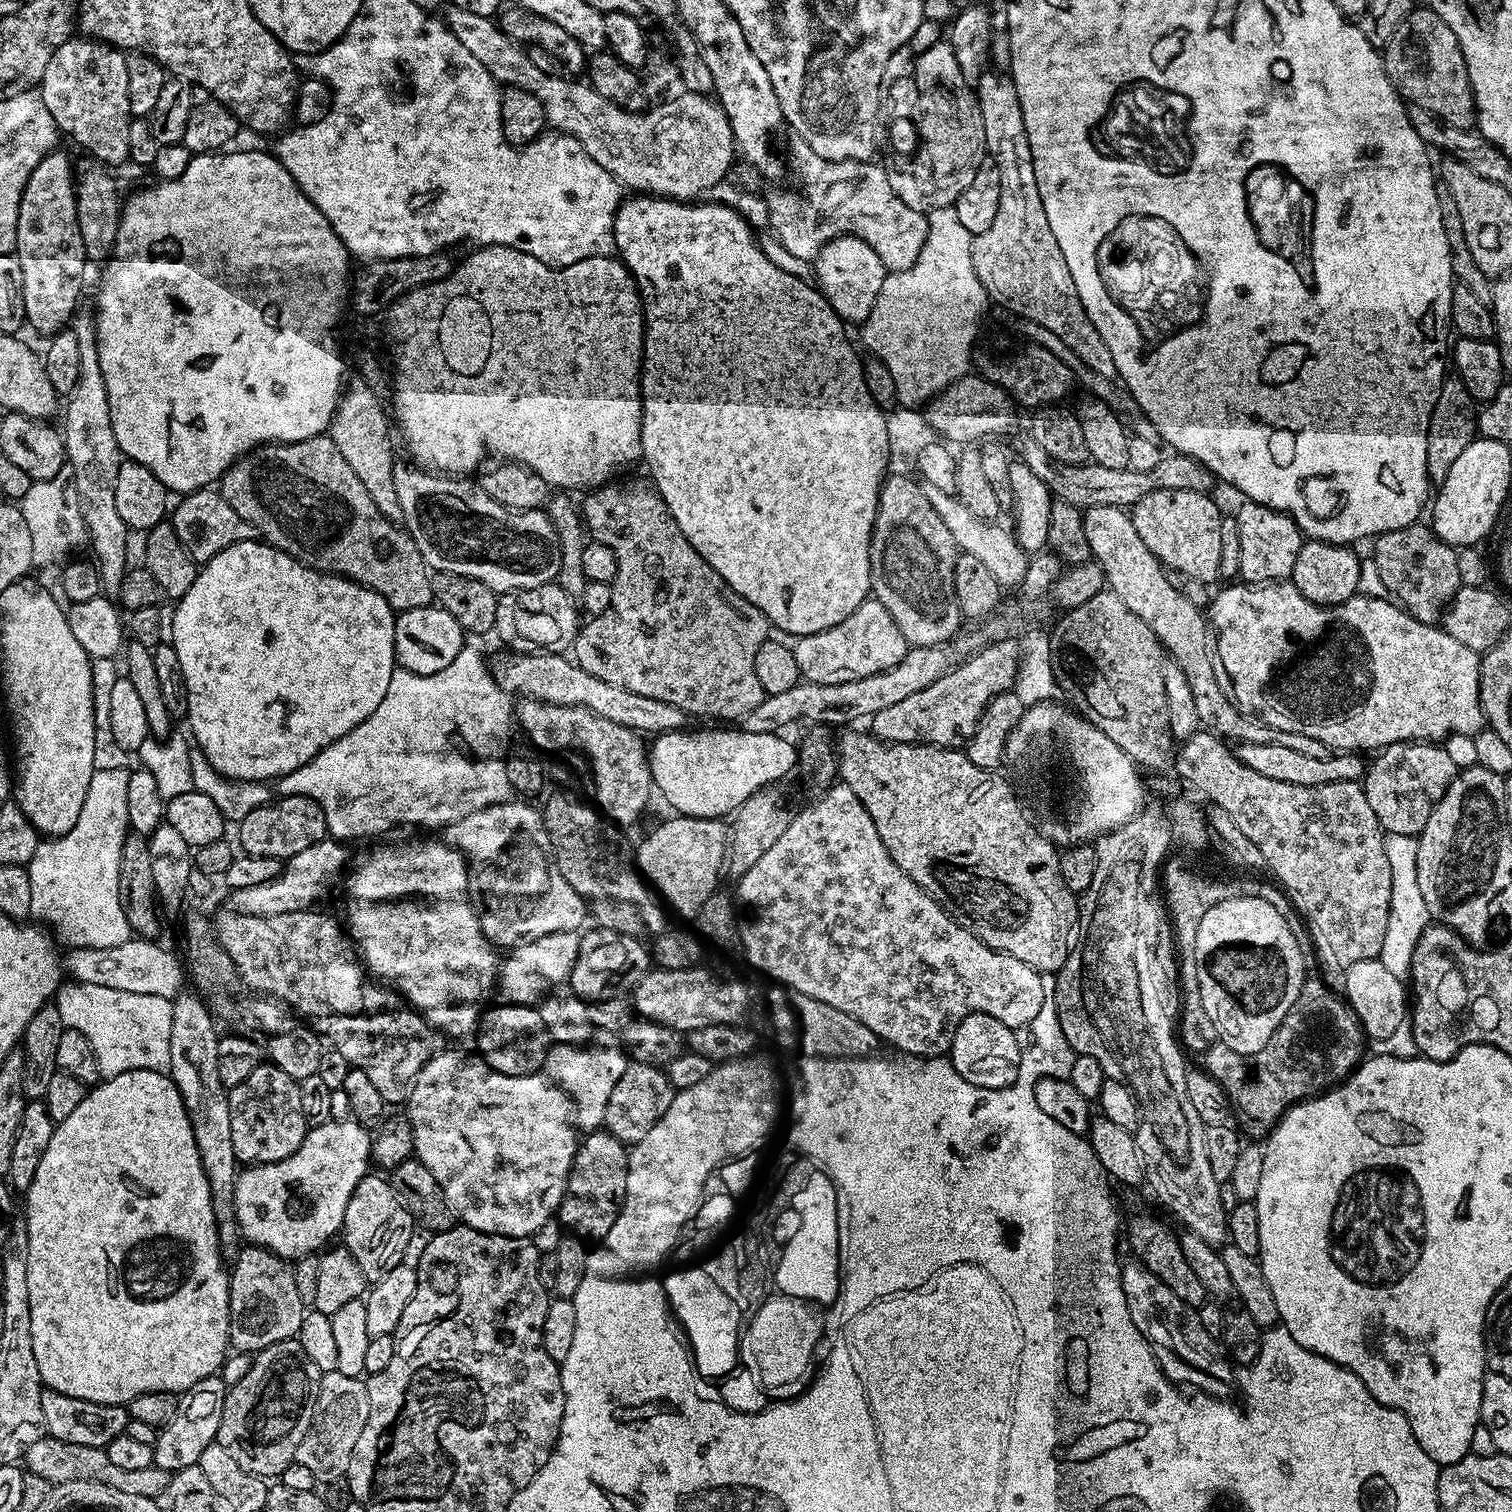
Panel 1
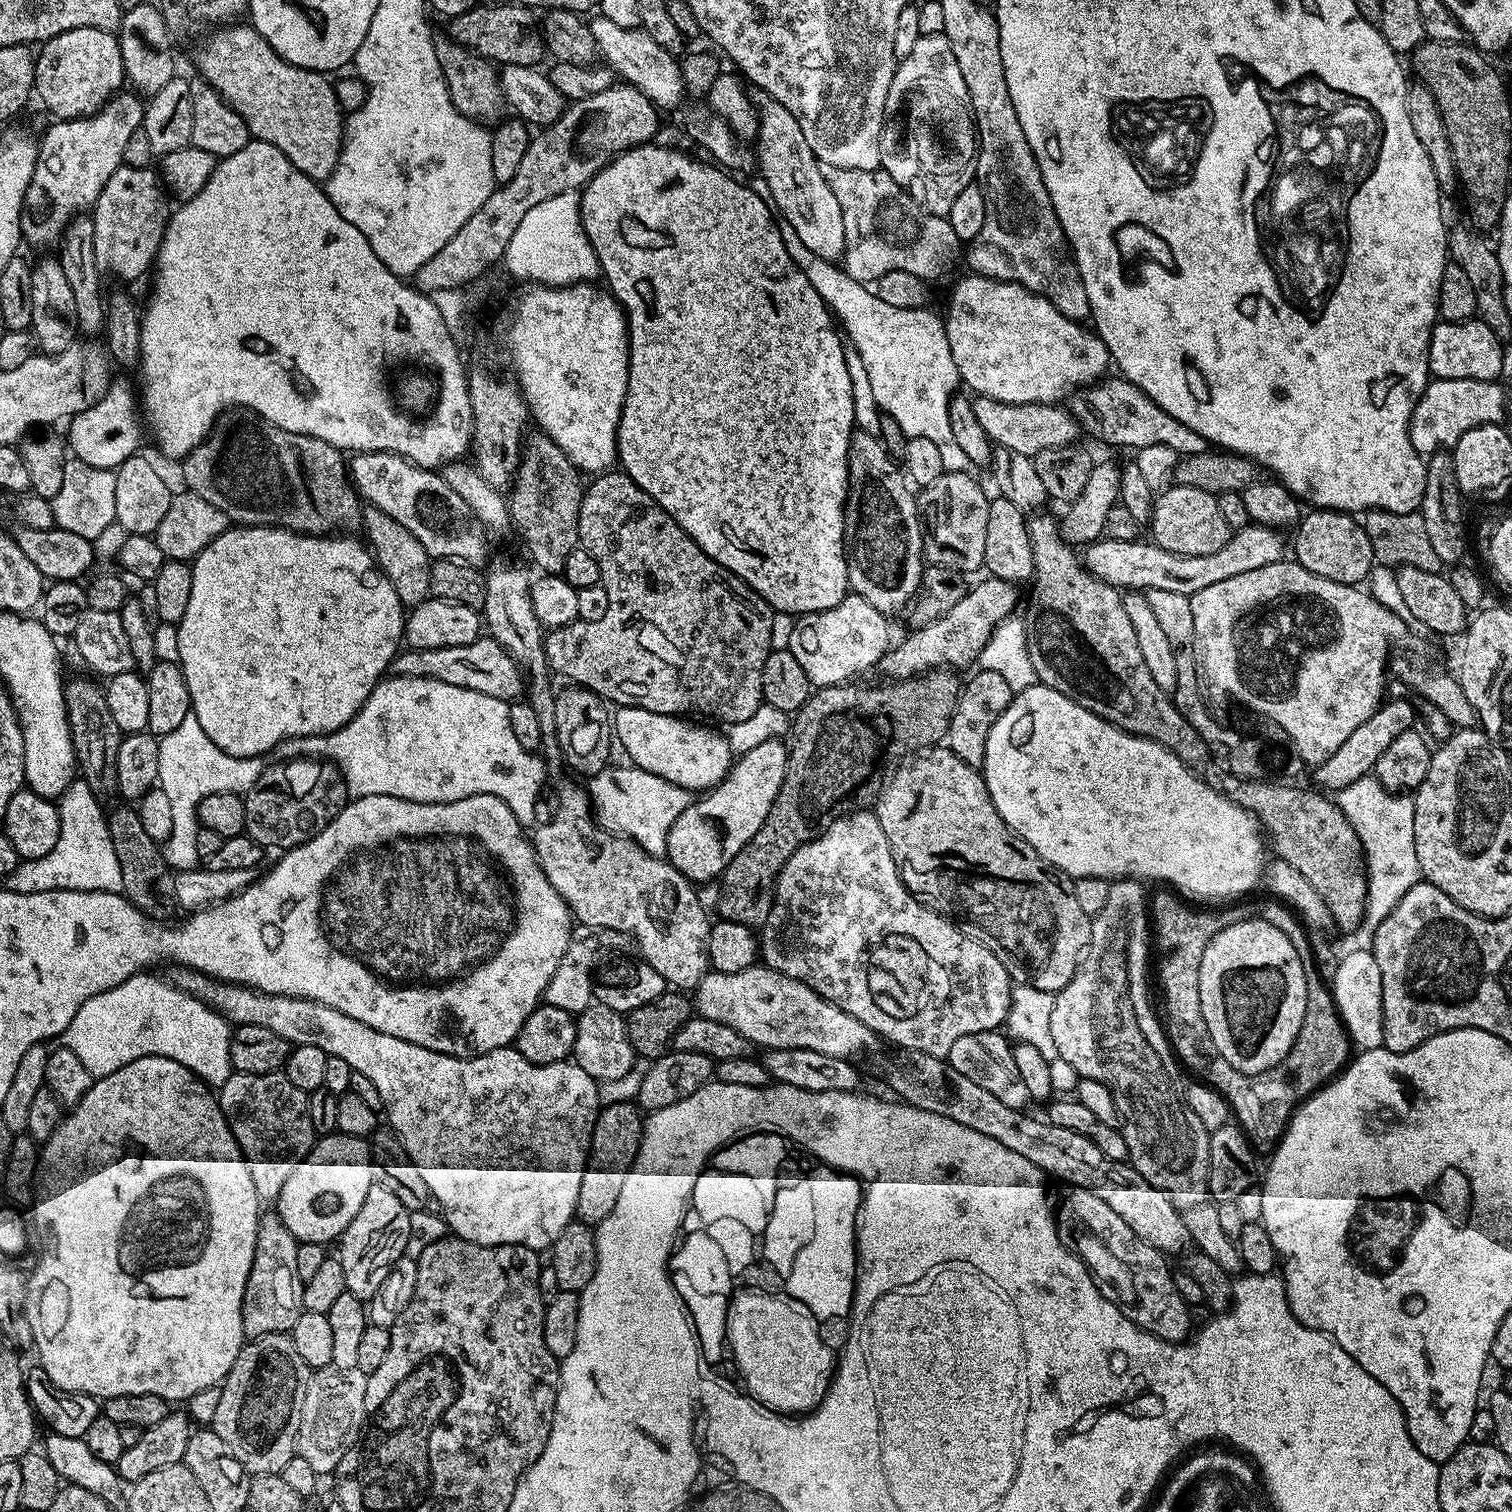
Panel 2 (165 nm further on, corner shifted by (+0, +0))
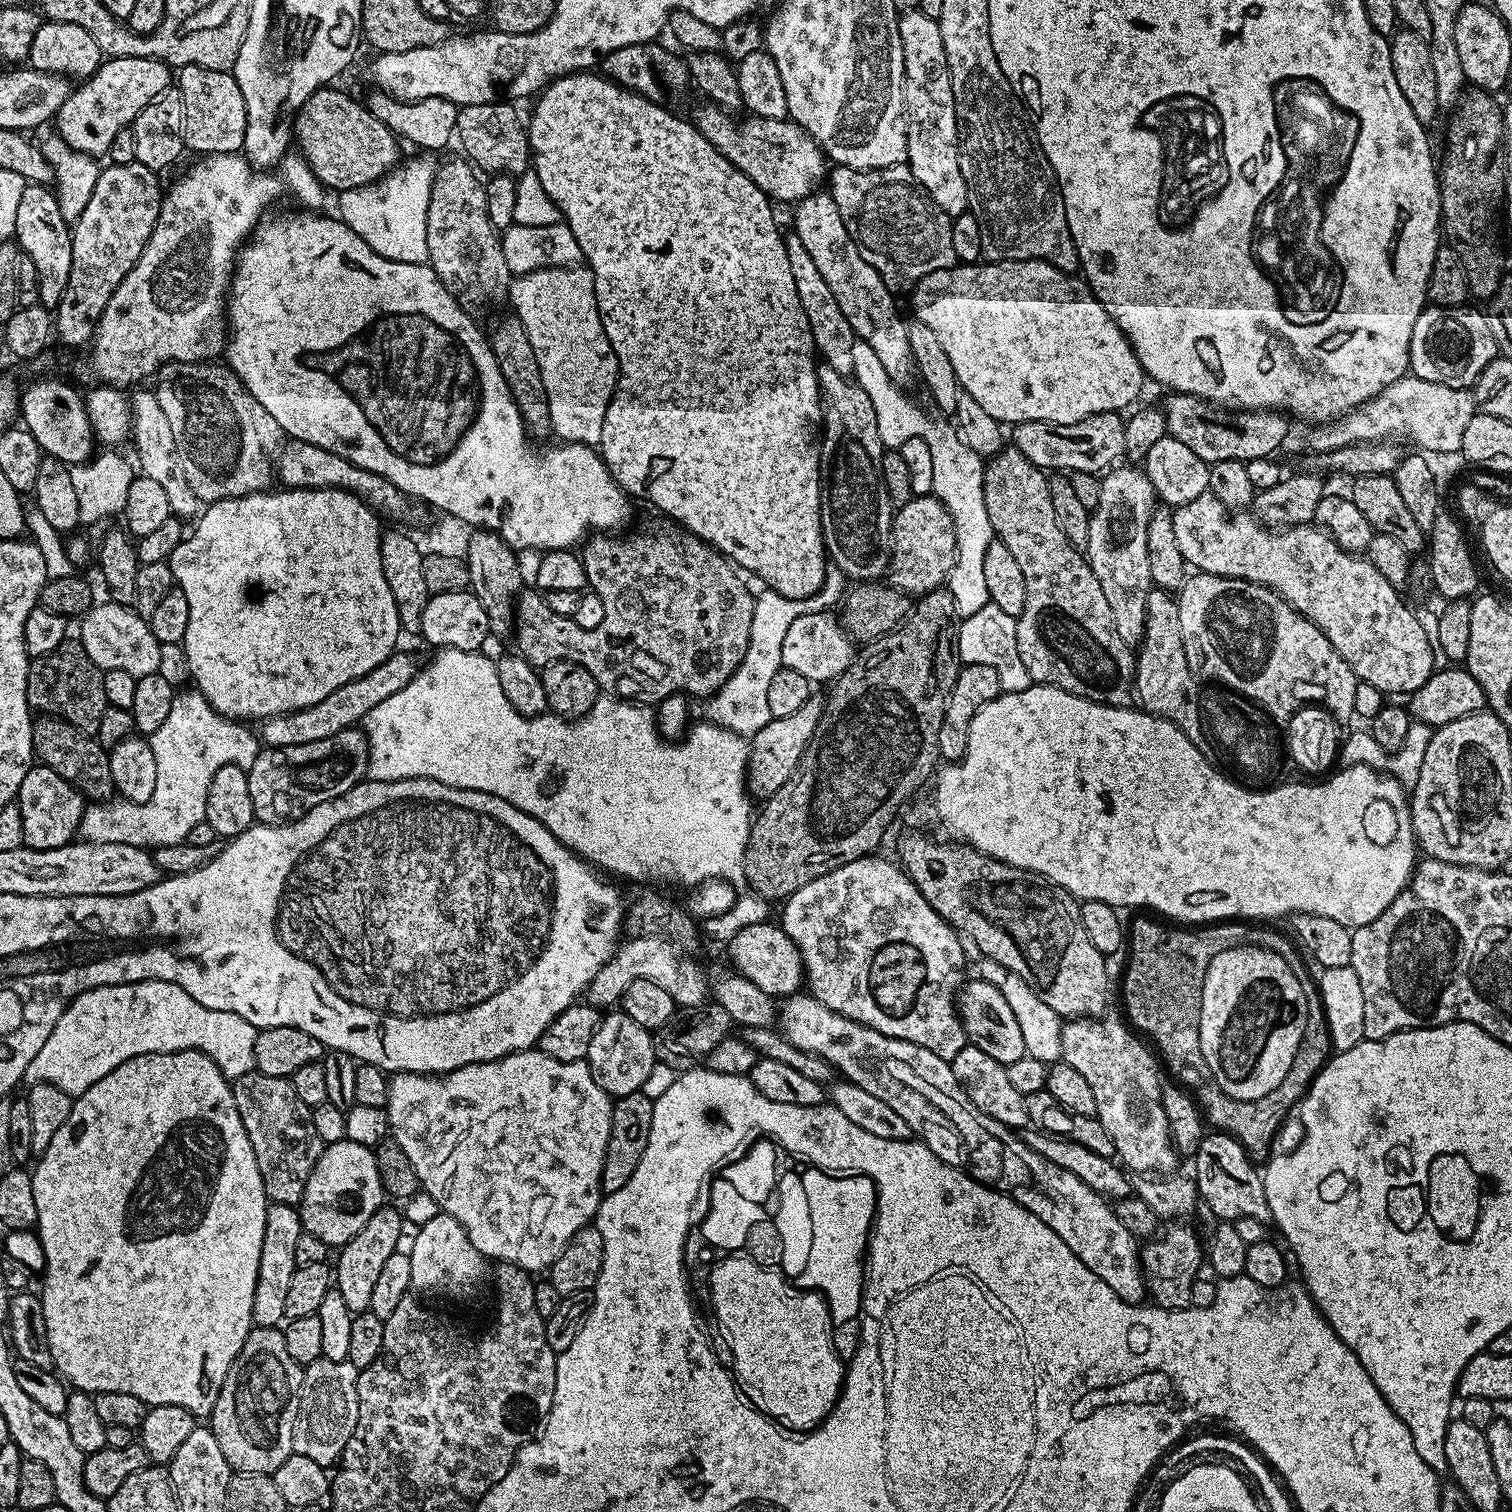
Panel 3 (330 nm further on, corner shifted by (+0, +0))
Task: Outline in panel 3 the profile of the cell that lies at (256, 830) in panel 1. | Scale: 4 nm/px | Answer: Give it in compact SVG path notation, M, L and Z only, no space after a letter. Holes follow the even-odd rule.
M359 727L347 728L330 738L319 742L302 742L302 746L282 746L281 748L261 747L258 758L248 769L250 782L250 802L254 802L254 814L261 824L288 824L291 820L300 820L314 806L330 802L361 783L368 774L368 737Z

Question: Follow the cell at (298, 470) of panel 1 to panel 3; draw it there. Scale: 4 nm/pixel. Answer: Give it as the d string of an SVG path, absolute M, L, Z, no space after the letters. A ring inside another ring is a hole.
M170 360L167 364L160 365L154 376L155 380L154 391L158 398L158 406L162 406L163 412L166 413L166 419L170 422L170 430L174 430L174 443L178 446L178 458L182 458L182 467L186 473L187 480L190 481L190 490L194 490L194 494L199 500L205 505L210 505L219 500L249 496L252 492L266 492L273 487L274 457L279 453L286 439L286 434L282 430L280 422L274 418L274 414L270 410L266 410L266 406L262 402L258 402L258 398L254 394L250 394L244 389L244 384L232 373L231 368L220 362L197 362L191 364L181 360Z

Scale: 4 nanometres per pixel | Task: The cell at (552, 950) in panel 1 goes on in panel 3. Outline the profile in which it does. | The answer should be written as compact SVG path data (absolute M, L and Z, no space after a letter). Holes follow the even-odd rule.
M640 935L644 936L636 936L633 940L628 941L625 939L617 947L616 954L608 959L606 966L602 966L602 970L598 970L598 974L594 974L594 978L586 989L587 1003L593 1004L594 1007L601 1010L611 1009L623 1001L626 986L639 980L658 982L658 986L662 986L662 990L666 990L666 994L670 994L670 998L674 998L674 1002L681 1009L699 1008L709 999L710 976L708 980L703 966L698 961L691 960L674 941L667 940L667 938L672 939L667 935Z

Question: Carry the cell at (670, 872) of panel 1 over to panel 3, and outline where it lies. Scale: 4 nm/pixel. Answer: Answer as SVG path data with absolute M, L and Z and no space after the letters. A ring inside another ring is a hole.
M809 696L806 702L802 702L799 710L794 710L794 714L786 714L786 718L772 718L762 730L751 737L747 781L748 791L753 797L773 796L782 782L786 782L786 778L790 778L790 774L794 774L794 770L800 765L802 754L824 713L824 700L818 696Z

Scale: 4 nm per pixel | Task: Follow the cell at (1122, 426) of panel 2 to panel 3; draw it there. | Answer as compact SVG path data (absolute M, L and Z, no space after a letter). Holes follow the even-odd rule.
M1172 392L1171 394L1165 395L1168 396L1162 403L1163 411L1167 415L1167 435L1178 438L1178 442L1182 442L1186 445L1193 454L1198 454L1198 458L1202 458L1207 462L1207 464L1212 465L1214 462L1230 462L1231 460L1243 460L1245 462L1250 460L1257 460L1258 458L1272 458L1277 454L1276 451L1284 444L1284 439L1288 436L1288 423L1290 423L1289 417L1283 412L1277 412L1275 410L1236 410L1229 411L1229 409L1218 405L1212 404L1209 400L1203 400L1197 396L1191 396L1185 392Z

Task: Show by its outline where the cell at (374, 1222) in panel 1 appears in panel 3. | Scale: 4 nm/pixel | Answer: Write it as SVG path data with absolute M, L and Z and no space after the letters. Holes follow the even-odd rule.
M381 1206L354 1234L354 1238L347 1240L339 1249L340 1257L334 1263L334 1286L342 1294L346 1306L350 1306L353 1314L367 1312L370 1309L370 1298L374 1294L374 1285L378 1282L378 1273L382 1271L382 1266L390 1254L395 1253L398 1234L401 1233L402 1222L405 1217L396 1208Z

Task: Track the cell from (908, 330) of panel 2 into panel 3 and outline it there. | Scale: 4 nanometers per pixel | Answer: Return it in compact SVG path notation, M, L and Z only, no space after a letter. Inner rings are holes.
M872 366L859 383L862 390L870 394L870 402L874 402L878 438L882 438L885 449L898 450L910 442L910 438L922 438L926 446L930 446L930 454L934 457L934 486L931 495L944 504L948 517L952 519L956 537L956 561L950 570L946 586L950 594L954 594L957 617L977 614L978 610L990 603L982 562L986 558L986 546L990 546L994 538L984 497L985 457L970 450L970 446L964 443L959 431L951 423L948 425L940 420L931 420L914 401L907 400L900 393L903 392L901 385L887 379L879 367Z

